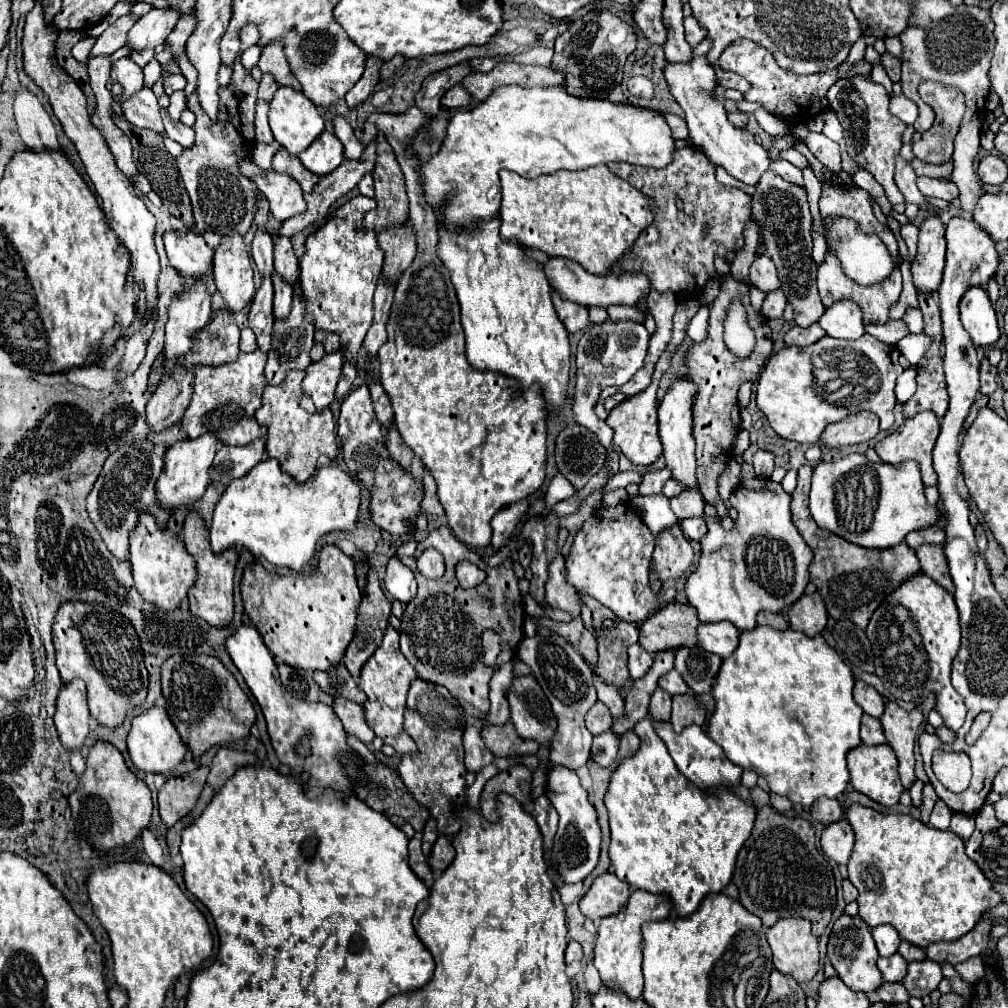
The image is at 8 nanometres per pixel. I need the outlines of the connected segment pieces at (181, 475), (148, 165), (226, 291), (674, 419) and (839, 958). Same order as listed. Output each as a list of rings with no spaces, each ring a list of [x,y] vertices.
[[[203,434],[201,438],[195,440],[179,440],[177,444],[173,444],[167,452],[165,452],[165,466],[161,476],[155,482],[155,492],[157,492],[157,500],[161,502],[161,506],[169,512],[175,512],[179,508],[187,508],[193,506],[197,500],[203,498],[207,484],[209,484],[209,476],[207,470],[215,458],[217,452],[217,438],[213,438],[213,434]]]
[[[117,116],[117,126],[129,136],[131,144],[133,144],[133,160],[137,162],[137,168],[139,168],[139,174],[147,176],[153,190],[161,196],[163,204],[171,210],[173,216],[181,218],[183,222],[191,224],[193,222],[193,216],[191,216],[191,202],[189,202],[189,196],[185,192],[185,186],[181,186],[181,176],[179,176],[179,170],[177,170],[177,164],[175,164],[175,158],[165,150],[165,144],[163,144],[163,134],[155,132],[155,130],[147,130],[147,128],[137,128],[133,124],[129,124],[123,116]]]
[[[225,236],[215,250],[213,278],[229,310],[243,310],[255,296],[253,268],[243,236]]]
[[[677,378],[669,386],[667,396],[661,400],[661,406],[659,406],[659,436],[661,436],[661,444],[663,444],[663,456],[667,460],[667,468],[673,474],[673,480],[677,480],[685,490],[699,490],[695,438],[693,438],[693,426],[691,426],[693,394],[695,394],[693,382],[685,380],[685,378]]]
[[[843,914],[835,920],[829,934],[829,942],[827,942],[827,958],[837,970],[837,976],[855,992],[865,992],[867,996],[871,996],[883,984],[881,972],[877,970],[879,954],[875,948],[875,940],[871,936],[869,926],[865,926],[865,922],[859,916]]]

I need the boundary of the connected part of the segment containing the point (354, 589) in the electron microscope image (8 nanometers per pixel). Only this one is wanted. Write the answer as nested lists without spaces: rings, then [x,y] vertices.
[[[325,544],[319,554],[319,564],[309,576],[281,576],[253,562],[245,568],[241,598],[247,616],[273,656],[293,668],[331,670],[341,662],[355,636],[361,590],[357,586],[355,562],[337,546]]]

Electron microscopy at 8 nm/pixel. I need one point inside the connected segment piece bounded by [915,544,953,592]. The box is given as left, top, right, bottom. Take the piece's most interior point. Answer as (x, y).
(931, 557)

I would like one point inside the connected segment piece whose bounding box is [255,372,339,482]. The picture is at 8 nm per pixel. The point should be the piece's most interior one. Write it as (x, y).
(296, 438)

